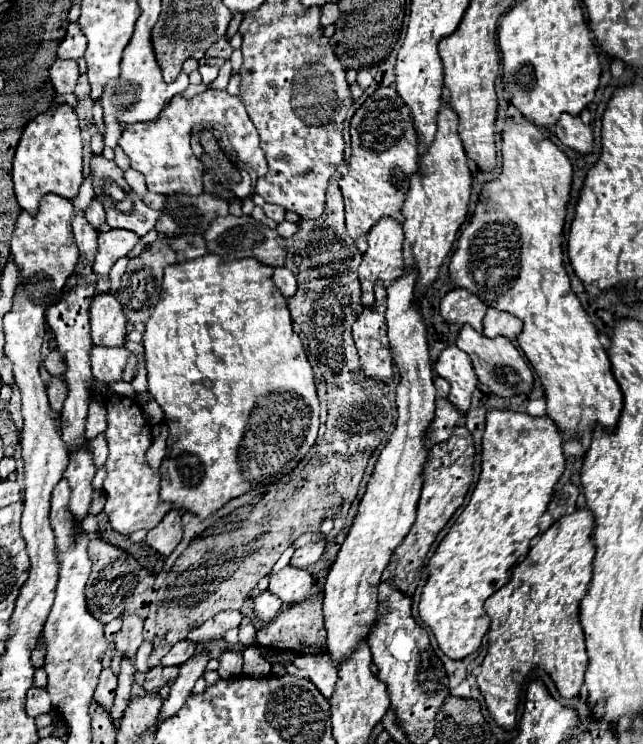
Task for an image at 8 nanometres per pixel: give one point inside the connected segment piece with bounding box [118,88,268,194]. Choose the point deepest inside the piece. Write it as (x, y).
(161, 151)

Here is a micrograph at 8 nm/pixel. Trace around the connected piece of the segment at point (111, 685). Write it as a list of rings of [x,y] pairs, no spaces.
[[[104,668],[102,674],[100,674],[96,692],[94,692],[94,700],[102,708],[110,710],[112,708],[112,700],[114,700],[114,692],[116,692],[116,674],[112,672],[112,668]]]

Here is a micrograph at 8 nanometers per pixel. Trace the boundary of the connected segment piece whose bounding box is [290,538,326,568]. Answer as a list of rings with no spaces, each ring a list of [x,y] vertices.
[[[322,538],[322,540],[318,540],[318,542],[310,542],[310,544],[302,546],[302,548],[298,548],[298,550],[294,552],[290,564],[292,564],[292,566],[298,566],[298,568],[306,568],[306,566],[318,562],[320,556],[324,554],[324,546],[326,546],[326,538]]]

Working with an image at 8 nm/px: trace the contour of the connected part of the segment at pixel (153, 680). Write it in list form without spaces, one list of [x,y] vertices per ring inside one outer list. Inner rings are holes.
[[[158,664],[156,668],[152,668],[152,670],[146,674],[144,690],[148,690],[148,692],[158,692],[162,686],[168,686],[170,682],[174,682],[174,680],[178,678],[178,672],[180,672],[178,666],[162,666],[162,664]]]

